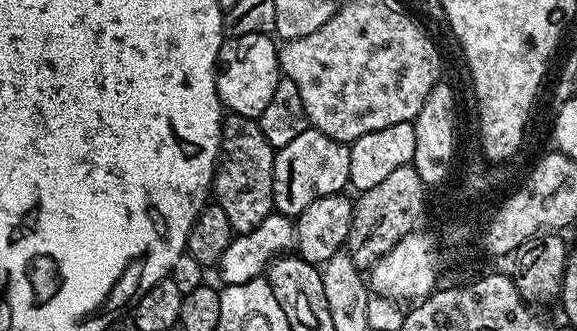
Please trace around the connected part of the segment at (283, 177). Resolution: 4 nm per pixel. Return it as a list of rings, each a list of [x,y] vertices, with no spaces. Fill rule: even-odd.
[[[308,129],[289,145],[278,148],[273,165],[274,210],[281,215],[298,217],[317,197],[329,197],[344,190],[349,183],[350,146],[329,138],[325,133]]]

